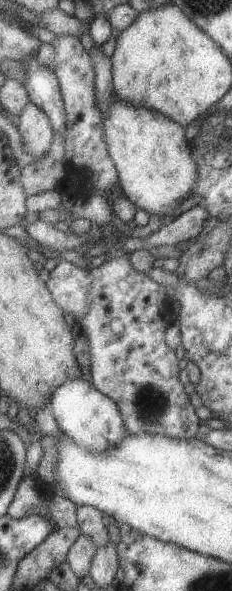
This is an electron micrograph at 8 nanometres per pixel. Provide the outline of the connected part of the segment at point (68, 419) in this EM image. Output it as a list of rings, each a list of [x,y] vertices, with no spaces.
[[[81,378],[72,379],[61,384],[50,397],[49,408],[52,416],[55,418],[61,432],[69,439],[72,439],[77,445],[88,450],[91,453],[101,453],[107,448],[117,445],[127,431],[124,428],[121,416],[119,415],[117,406],[107,396],[100,394],[87,380]]]

